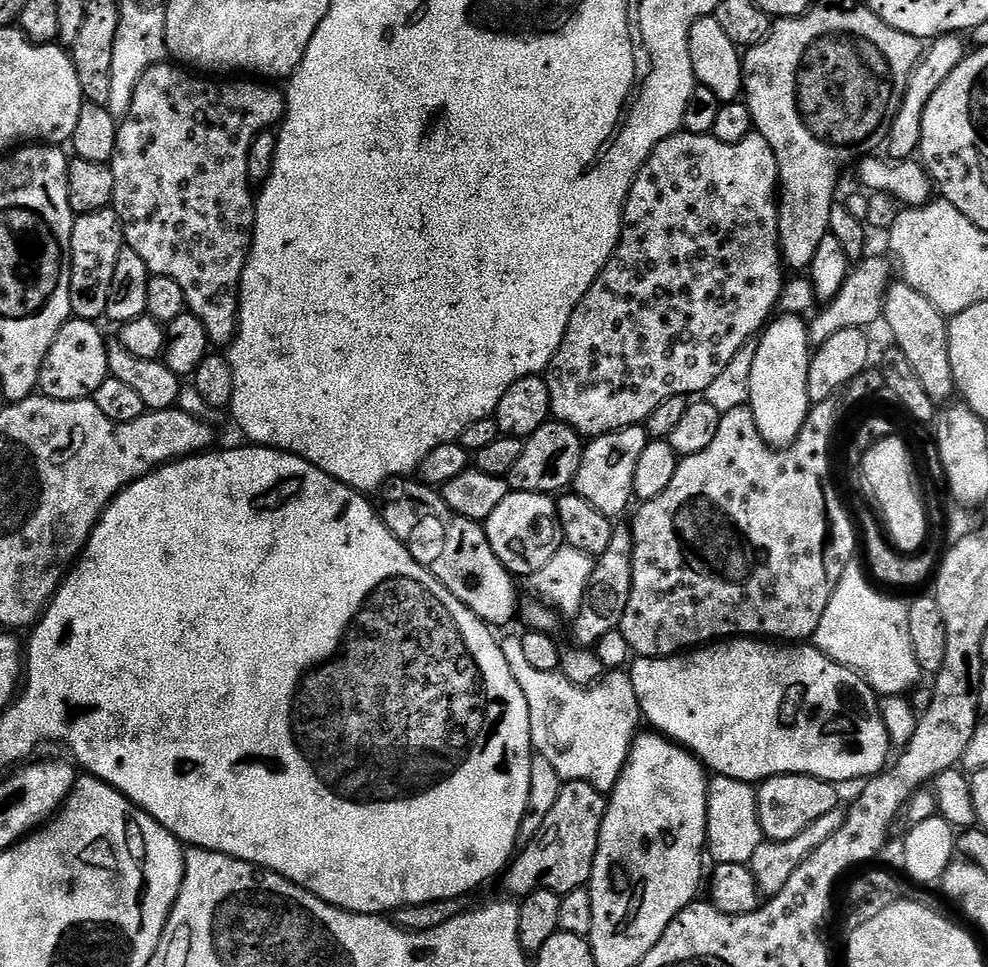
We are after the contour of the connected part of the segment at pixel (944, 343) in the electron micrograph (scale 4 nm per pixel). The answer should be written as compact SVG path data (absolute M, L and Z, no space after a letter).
M893 282L888 286L882 320L883 323L888 323L888 328L896 339L893 340L895 347L906 354L906 362L910 362L918 382L922 382L922 390L926 390L926 394L930 394L930 398L938 406L947 405L956 392L956 383L954 370L950 370L948 320L944 313L938 311L930 298L922 298L922 294L914 290L914 286Z

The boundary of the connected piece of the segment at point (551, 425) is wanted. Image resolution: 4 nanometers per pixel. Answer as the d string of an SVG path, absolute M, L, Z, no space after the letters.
M552 418L543 424L534 434L524 441L522 458L510 470L507 482L513 492L543 492L545 494L560 494L571 489L576 482L578 466L582 466L582 454L585 441L580 433L574 431L568 424L561 424Z

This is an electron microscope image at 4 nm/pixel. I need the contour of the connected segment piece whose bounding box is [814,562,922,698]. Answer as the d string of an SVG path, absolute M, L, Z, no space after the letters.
M853 562L848 565L834 594L830 598L830 606L826 606L826 614L822 614L822 622L818 622L818 630L814 637L814 646L836 664L846 666L856 672L870 685L877 697L901 696L911 693L921 683L922 673L918 666L918 658L914 658L914 646L910 643L910 618L908 605L902 599L883 596L881 589L874 586L866 575L865 569Z

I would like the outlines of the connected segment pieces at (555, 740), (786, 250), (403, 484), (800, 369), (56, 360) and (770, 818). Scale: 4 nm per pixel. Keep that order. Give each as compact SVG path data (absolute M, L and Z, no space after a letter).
M519 635L504 638L501 641L501 648L506 656L506 662L511 666L511 673L526 695L527 706L530 708L533 751L554 766L561 781L590 782L600 792L610 794L628 760L629 751L639 731L637 728L643 721L631 675L623 669L613 669L605 673L603 679L596 685L587 689L578 688L574 687L562 672L540 671L531 666L523 653Z
M819 4L809 8L803 16L786 16L777 19L767 38L758 46L747 49L742 56L744 62L743 95L746 97L746 103L752 115L752 123L758 135L766 138L766 142L770 142L770 150L774 150L774 158L780 171L778 181L778 188L782 193L782 199L778 204L780 209L780 255L783 263L789 269L792 267L807 270L814 258L814 253L818 251L818 245L822 243L822 238L830 235L828 230L830 210L837 199L836 183L840 180L840 171L847 164L855 165L861 158L879 153L876 151L879 148L881 151L887 145L890 126L894 122L894 114L898 114L898 106L902 106L902 98L906 94L910 74L916 69L916 64L924 55L925 49L925 45L917 36L902 34L902 30L894 30L894 26L886 26L886 22L882 22L882 18L878 18L878 14L874 14L867 6L835 8L832 4Z
M397 478L391 481L387 485L387 492L388 505L385 506L384 512L382 508L383 522L407 546L413 558L427 572L434 574L434 578L438 578L438 582L442 582L442 586L446 586L446 590L450 590L450 594L458 598L458 602L465 604L479 620L483 620L493 629L500 630L503 624L510 623L515 616L517 619L518 609L522 604L522 600L516 597L517 581L512 573L504 569L502 562L498 562L498 554L494 554L487 534L477 521L455 516L437 489L412 478Z
M779 315L759 333L756 344L747 407L754 414L758 434L762 434L771 448L789 448L798 438L810 407L806 394L806 374L810 359L808 324L799 315Z
M91 320L66 321L62 330L58 330L58 338L54 338L54 346L50 346L50 354L46 354L46 362L42 366L39 391L55 400L87 400L91 398L106 382L108 374L108 345L100 333L101 325Z
M782 774L770 776L756 788L758 798L758 822L764 831L765 840L786 842L786 838L794 838L810 826L810 822L818 822L822 814L830 814L840 803L837 785L827 780L819 780L813 776L802 774Z

